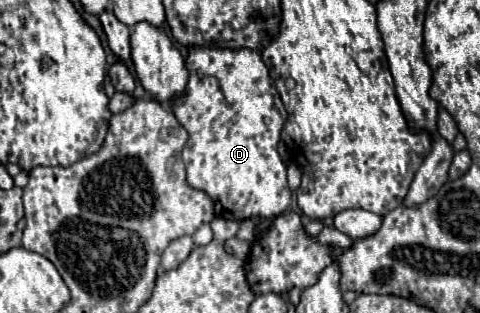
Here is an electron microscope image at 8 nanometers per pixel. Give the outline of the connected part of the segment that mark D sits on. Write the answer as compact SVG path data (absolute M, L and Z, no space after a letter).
M189 48L185 64L189 70L189 84L185 94L171 102L171 108L181 126L189 132L189 140L183 148L189 186L207 192L217 206L217 214L227 214L233 220L247 220L251 216L279 216L291 204L285 164L277 152L287 110L283 108L281 96L261 60L261 54L247 48L239 52L231 52L227 48Z

